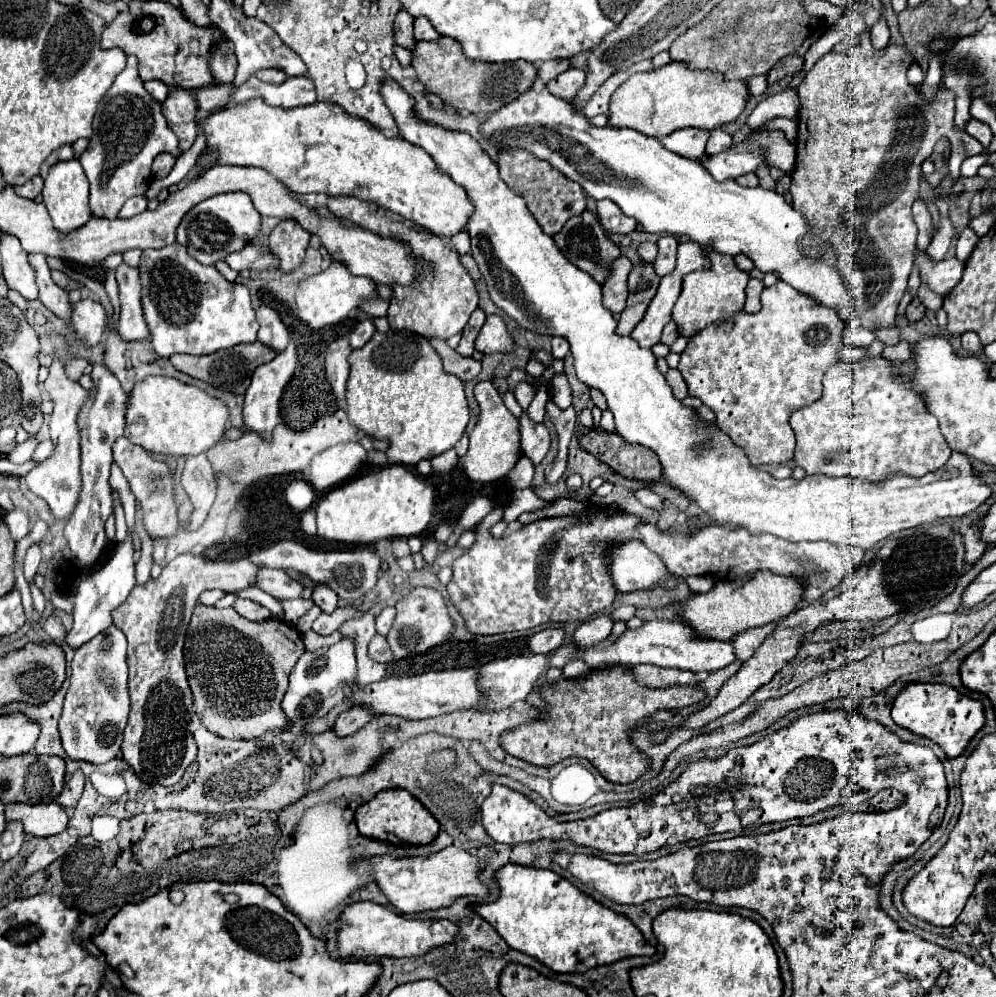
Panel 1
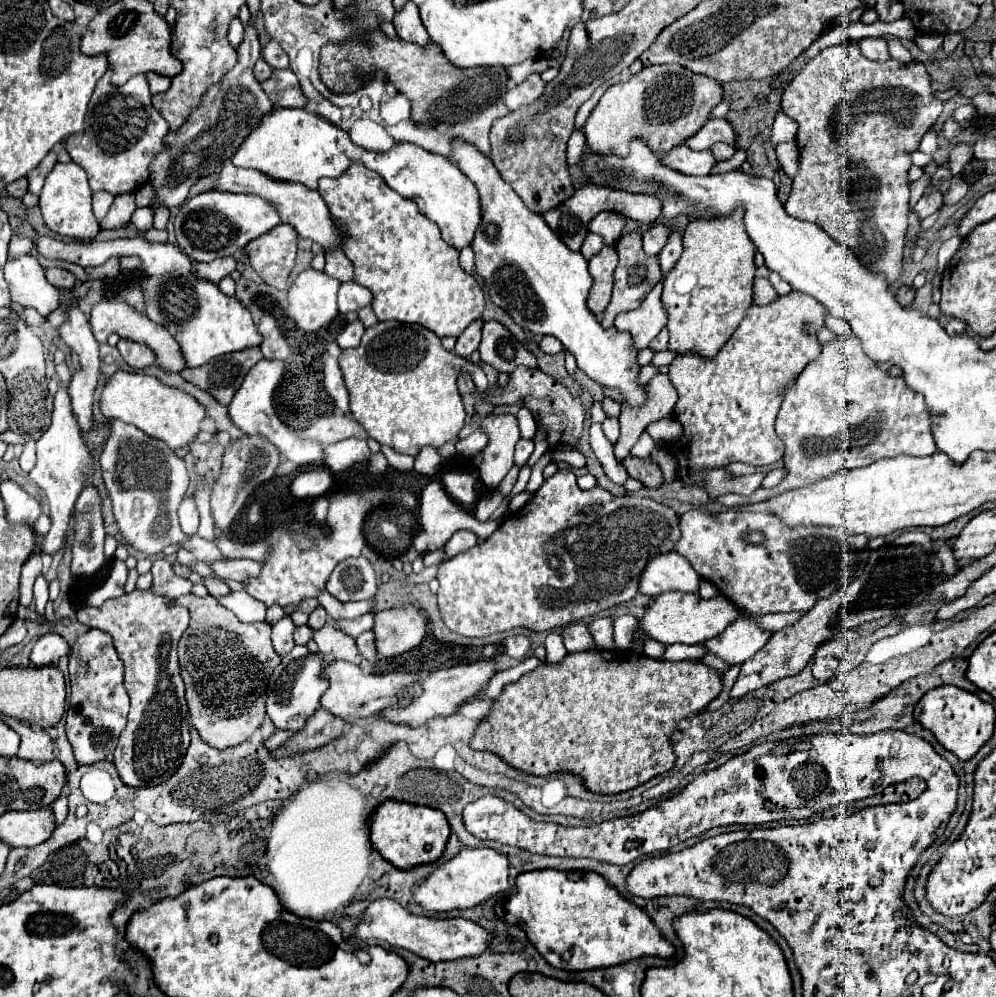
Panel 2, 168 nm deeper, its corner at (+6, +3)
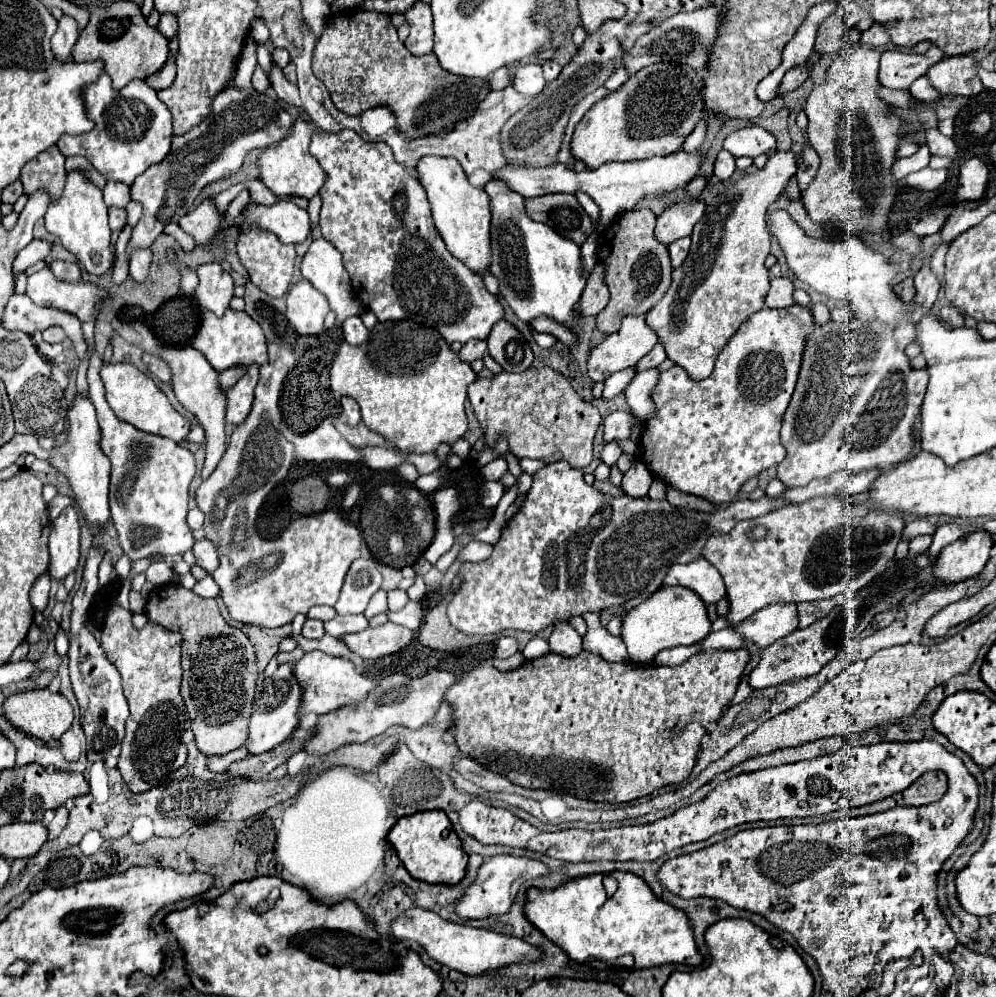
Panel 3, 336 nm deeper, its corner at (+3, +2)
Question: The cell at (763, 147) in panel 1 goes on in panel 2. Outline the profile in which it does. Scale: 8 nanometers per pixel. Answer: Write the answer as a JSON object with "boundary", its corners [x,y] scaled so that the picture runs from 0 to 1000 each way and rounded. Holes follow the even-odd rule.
{"boundary":[[[681,145],[679,149],[671,151],[667,155],[667,165],[689,174],[689,176],[711,176],[719,168],[719,159],[715,157],[715,151],[695,151],[687,145]]]}

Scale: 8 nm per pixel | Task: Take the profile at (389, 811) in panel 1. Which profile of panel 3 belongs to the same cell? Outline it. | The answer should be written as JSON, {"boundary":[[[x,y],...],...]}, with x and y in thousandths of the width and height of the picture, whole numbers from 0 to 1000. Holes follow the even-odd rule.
{"boundary":[[[443,812],[419,814],[415,818],[403,820],[391,835],[389,843],[395,847],[401,861],[413,875],[413,879],[419,883],[433,887],[441,887],[441,885],[461,887],[467,881],[471,859],[465,853],[465,847],[461,845],[461,839],[457,837],[455,828],[451,826],[449,816],[445,816]]]}

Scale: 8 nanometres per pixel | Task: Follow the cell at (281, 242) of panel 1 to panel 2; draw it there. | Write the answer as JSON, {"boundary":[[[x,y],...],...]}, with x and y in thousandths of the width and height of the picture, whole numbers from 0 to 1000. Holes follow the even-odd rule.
{"boundary":[[[281,224],[277,230],[257,238],[247,246],[247,256],[255,272],[265,280],[265,284],[285,290],[289,276],[297,264],[297,240],[295,228]]]}

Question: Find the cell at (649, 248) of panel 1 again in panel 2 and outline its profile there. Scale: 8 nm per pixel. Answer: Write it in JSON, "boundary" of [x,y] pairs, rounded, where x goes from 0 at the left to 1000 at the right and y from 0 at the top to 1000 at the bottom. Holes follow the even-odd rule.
{"boundary":[[[657,226],[653,228],[647,238],[645,238],[645,248],[647,248],[647,254],[651,256],[661,256],[661,252],[669,246],[669,240],[673,236],[673,230],[667,228],[667,226]]]}

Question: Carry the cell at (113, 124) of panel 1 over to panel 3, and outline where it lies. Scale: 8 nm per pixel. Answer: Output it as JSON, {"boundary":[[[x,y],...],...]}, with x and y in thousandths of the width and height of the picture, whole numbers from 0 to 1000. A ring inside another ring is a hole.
{"boundary":[[[103,72],[95,82],[83,88],[83,104],[87,118],[95,126],[79,136],[63,134],[57,142],[63,156],[85,156],[105,181],[117,181],[132,187],[140,175],[160,164],[170,154],[174,138],[172,112],[146,80],[132,80],[126,88],[115,90],[111,78]]]}

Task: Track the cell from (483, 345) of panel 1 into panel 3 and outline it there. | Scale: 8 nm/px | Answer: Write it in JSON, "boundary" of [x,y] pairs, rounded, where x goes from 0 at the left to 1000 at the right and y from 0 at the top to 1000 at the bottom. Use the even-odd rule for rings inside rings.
{"boundary":[[[509,321],[495,327],[491,339],[491,355],[507,373],[525,373],[535,363],[535,353],[525,335]]]}

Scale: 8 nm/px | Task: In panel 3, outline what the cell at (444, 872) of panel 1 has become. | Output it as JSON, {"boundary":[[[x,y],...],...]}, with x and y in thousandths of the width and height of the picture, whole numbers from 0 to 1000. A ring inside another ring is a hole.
{"boundary":[[[495,859],[489,861],[481,873],[479,883],[471,889],[469,897],[457,905],[457,913],[463,921],[491,921],[509,917],[525,891],[525,887],[539,879],[551,879],[551,871],[533,861],[517,861],[517,859]]]}

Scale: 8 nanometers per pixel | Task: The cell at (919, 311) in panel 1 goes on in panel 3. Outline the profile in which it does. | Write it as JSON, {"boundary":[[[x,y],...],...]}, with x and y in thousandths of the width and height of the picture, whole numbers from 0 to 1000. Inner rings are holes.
{"boundary":[[[909,279],[907,283],[903,283],[899,289],[899,295],[907,301],[907,303],[915,303],[919,299],[919,287],[917,287],[917,279]]]}

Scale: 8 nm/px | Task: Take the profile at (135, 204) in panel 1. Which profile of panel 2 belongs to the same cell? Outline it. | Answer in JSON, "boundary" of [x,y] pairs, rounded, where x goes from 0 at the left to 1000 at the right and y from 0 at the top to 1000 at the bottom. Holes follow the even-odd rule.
{"boundary":[[[135,194],[118,196],[118,198],[114,200],[108,216],[102,220],[100,228],[104,228],[104,230],[116,230],[116,228],[124,226],[127,222],[131,222],[135,210],[137,210],[137,206],[135,206]]]}

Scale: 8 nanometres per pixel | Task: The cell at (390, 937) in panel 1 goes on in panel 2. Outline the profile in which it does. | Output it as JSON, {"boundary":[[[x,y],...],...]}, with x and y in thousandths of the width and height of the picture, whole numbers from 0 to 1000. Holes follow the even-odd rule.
{"boundary":[[[378,902],[373,904],[367,914],[359,920],[359,926],[355,930],[355,940],[361,944],[388,944],[392,950],[402,950],[408,954],[414,954],[430,964],[452,964],[462,960],[476,960],[482,958],[494,938],[486,934],[476,924],[456,920],[456,922],[434,922],[426,918],[414,918],[404,908],[400,908],[394,902]]]}

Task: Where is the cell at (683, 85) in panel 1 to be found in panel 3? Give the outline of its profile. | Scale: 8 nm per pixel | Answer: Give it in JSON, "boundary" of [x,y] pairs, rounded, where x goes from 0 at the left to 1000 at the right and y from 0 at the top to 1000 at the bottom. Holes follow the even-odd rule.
{"boundary":[[[658,62],[636,74],[621,90],[601,100],[581,122],[573,140],[573,154],[591,171],[607,162],[648,160],[670,156],[684,148],[706,114],[706,80],[692,66]]]}

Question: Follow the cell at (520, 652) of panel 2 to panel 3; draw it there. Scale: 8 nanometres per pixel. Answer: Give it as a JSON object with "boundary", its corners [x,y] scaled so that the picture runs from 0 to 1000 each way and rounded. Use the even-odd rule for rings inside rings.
{"boundary":[[[501,638],[495,660],[511,660],[511,658],[515,658],[519,654],[521,654],[521,646],[519,646],[517,640],[513,640],[513,638]]]}

